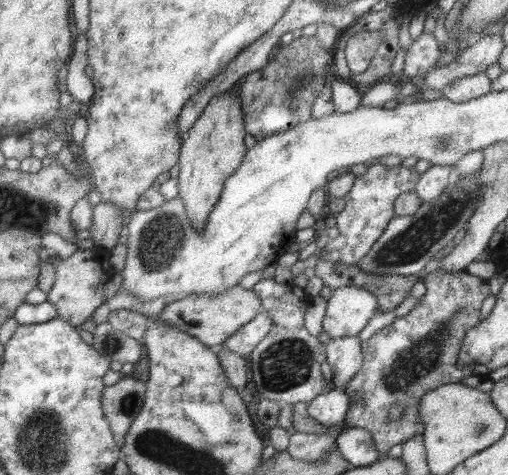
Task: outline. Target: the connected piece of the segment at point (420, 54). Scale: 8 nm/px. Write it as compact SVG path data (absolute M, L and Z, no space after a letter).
M421 33L405 51L404 67L400 80L411 81L413 77L430 71L441 56L443 47L433 37L433 33Z

